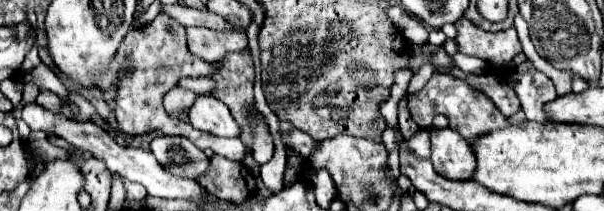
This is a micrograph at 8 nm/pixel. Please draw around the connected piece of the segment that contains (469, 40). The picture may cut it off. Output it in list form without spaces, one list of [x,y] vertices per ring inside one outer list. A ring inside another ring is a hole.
[[[461,17],[454,25],[457,30],[458,52],[493,63],[491,67],[499,71],[515,69],[513,59],[517,53],[521,53],[521,43],[513,27],[505,31],[489,33],[489,31],[477,29],[465,17]],[[477,33],[483,33],[483,35],[477,35]]]

